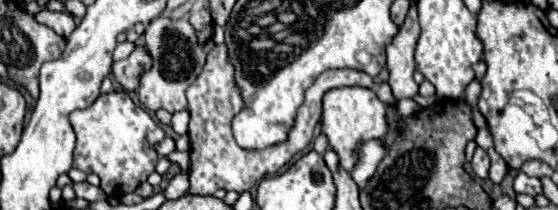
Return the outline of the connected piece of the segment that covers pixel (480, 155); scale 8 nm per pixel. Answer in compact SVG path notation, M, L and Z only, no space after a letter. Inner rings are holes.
M476 147L476 153L474 153L474 159L472 159L472 169L474 173L480 177L480 179L488 179L488 169L490 169L490 159L486 155L484 149Z

